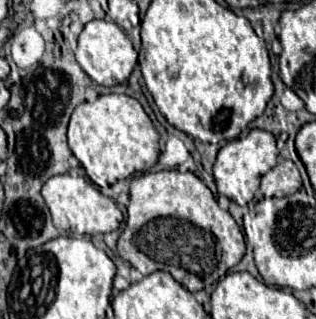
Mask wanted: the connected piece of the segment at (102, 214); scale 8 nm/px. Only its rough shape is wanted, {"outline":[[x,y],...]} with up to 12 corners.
{"outline":[[73,173],[45,181],[53,225],[93,235],[119,227],[123,213]]}

